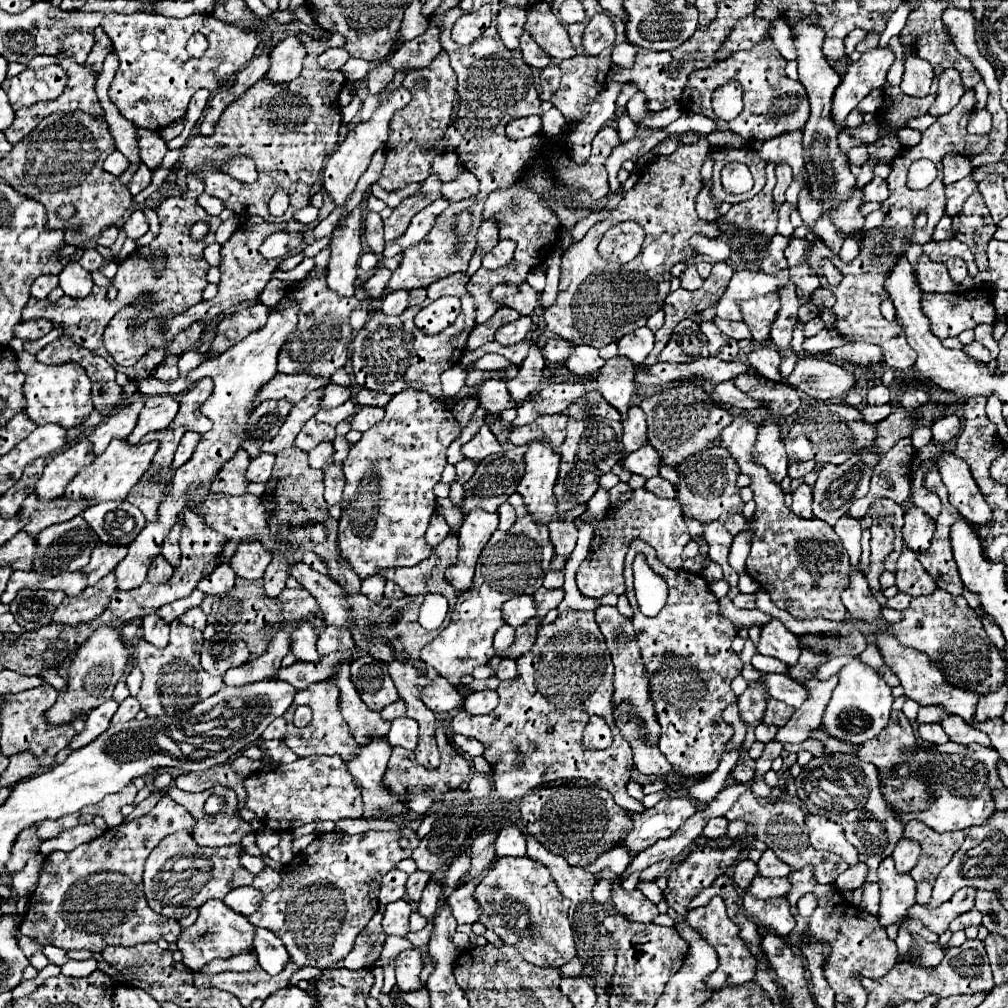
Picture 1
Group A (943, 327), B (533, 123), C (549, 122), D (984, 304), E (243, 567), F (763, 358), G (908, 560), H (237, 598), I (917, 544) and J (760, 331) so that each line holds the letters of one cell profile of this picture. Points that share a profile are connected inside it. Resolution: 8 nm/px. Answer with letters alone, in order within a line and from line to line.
A D
B
C
E
F
G
H
I
J

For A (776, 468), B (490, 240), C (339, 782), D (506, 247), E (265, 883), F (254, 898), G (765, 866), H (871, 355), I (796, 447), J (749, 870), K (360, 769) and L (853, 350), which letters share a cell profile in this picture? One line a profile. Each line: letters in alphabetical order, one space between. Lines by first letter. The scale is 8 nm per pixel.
A
B
C
D
E
F
G
H L
I
J
K

